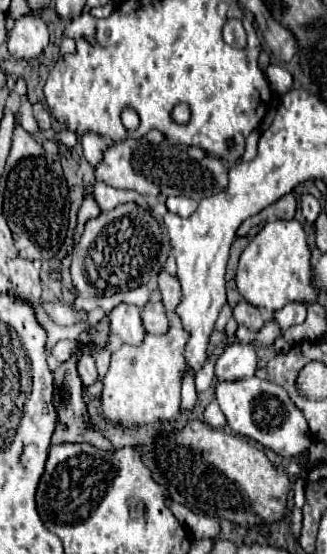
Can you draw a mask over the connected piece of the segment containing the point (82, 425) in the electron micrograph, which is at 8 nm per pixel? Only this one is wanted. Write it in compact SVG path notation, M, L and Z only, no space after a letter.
M78 350L68 362L60 364L60 368L54 372L54 404L58 408L58 424L52 436L52 444L58 442L86 442L93 446L98 446L104 451L112 452L114 450L111 442L108 442L100 432L92 430L88 416L86 416L86 404L82 402L82 380L78 380L76 372L76 360L82 352Z

